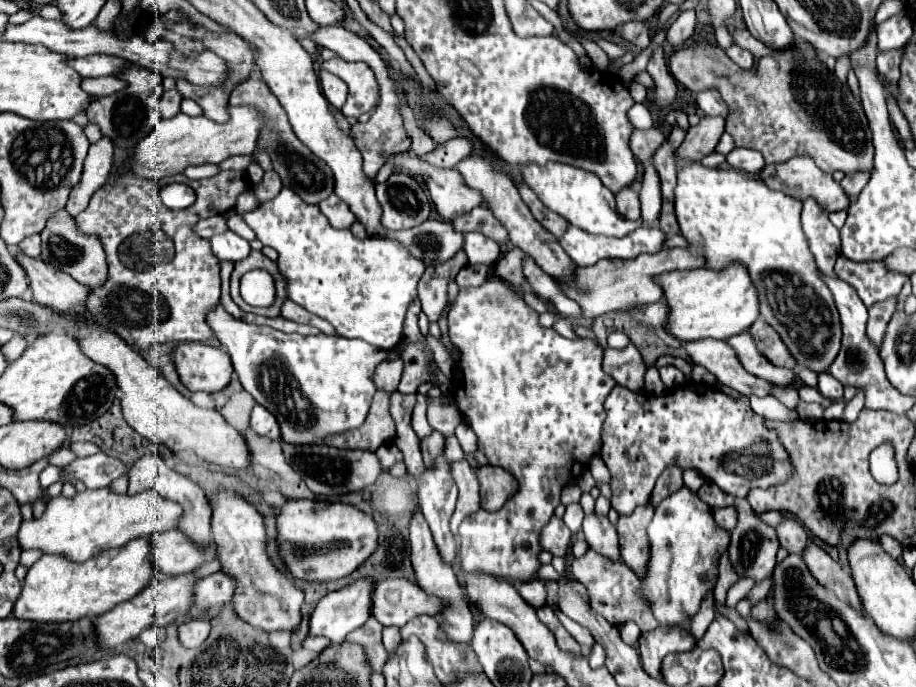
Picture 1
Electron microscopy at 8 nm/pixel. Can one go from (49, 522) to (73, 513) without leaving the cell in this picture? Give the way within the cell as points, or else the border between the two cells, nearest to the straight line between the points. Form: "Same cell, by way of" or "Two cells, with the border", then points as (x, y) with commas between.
Same cell, by way of (62, 525)

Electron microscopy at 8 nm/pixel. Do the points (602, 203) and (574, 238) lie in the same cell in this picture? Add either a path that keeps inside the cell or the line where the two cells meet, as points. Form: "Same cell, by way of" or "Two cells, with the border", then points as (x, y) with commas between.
Two cells, with the border (570, 225), (577, 226), (577, 228), (589, 234), (615, 238), (627, 236), (627, 234), (634, 232), (637, 228), (644, 225)

